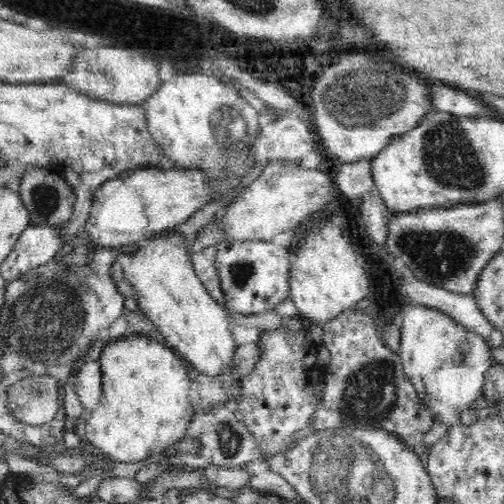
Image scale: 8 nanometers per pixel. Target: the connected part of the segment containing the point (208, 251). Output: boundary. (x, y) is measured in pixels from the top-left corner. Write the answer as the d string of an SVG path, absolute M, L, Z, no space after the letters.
M208 246L202 251L191 253L191 262L196 275L208 289L208 292L222 305L224 293L216 269L217 246Z

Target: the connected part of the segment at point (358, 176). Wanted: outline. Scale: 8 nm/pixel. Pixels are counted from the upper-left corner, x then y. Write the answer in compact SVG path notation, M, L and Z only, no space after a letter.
M370 159L342 163L333 175L333 182L338 189L338 194L342 194L349 201L360 199L364 192L369 192L373 188Z

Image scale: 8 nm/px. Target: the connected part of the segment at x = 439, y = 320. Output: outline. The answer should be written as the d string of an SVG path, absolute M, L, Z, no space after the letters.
M410 303L400 306L395 316L402 317L400 360L421 403L436 414L437 423L458 425L461 413L482 396L487 372L493 363L492 347L480 335L437 308Z

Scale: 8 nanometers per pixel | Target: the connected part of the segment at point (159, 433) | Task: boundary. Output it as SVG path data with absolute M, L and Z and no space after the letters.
M128 331L121 340L109 342L99 357L102 369L100 405L86 417L87 439L100 448L111 461L138 462L150 454L160 454L178 440L187 440L186 430L192 420L190 378L180 356L152 333Z

